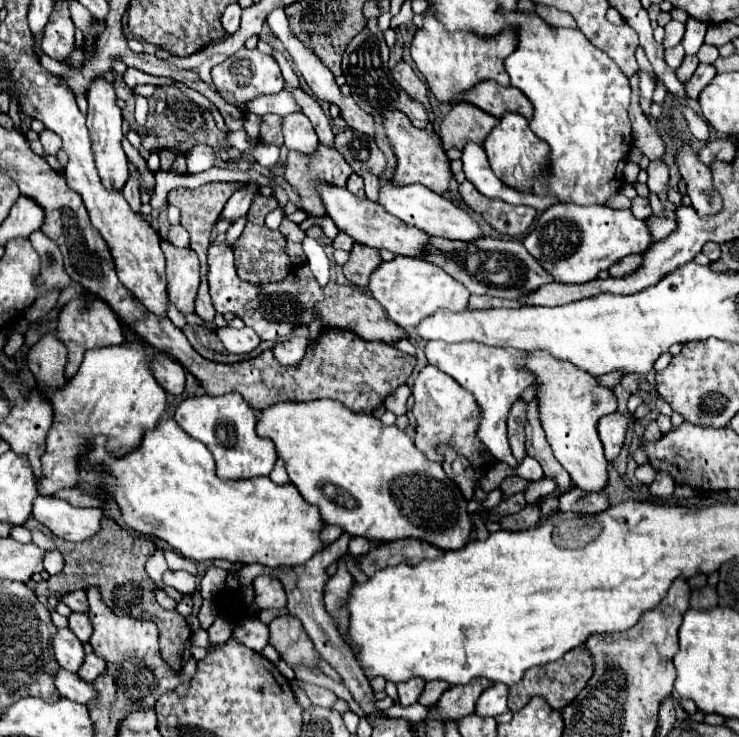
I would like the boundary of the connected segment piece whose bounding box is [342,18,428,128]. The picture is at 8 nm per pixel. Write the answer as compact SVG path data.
M370 18L366 28L348 44L348 48L342 54L342 70L346 76L346 84L350 86L350 94L354 102L368 114L380 116L386 110L402 110L410 122L418 128L424 128L428 124L428 114L422 104L416 100L410 100L406 92L392 80L392 74L388 70L388 46L384 42L382 30L378 28L378 20Z

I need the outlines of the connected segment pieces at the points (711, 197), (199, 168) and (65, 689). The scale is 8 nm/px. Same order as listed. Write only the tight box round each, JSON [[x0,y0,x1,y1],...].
[[676,144,722,218],[186,145,215,173],[56,670,98,704]]

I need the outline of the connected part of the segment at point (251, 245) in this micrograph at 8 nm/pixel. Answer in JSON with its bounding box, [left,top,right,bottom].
[233,194,292,284]

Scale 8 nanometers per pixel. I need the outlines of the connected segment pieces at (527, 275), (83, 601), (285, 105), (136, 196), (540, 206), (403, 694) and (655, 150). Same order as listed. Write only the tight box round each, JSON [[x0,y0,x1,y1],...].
[[424,238,554,298],[62,592,88,612],[248,90,298,116],[122,172,142,212],[462,144,558,212],[398,678,424,706],[630,90,664,160]]

